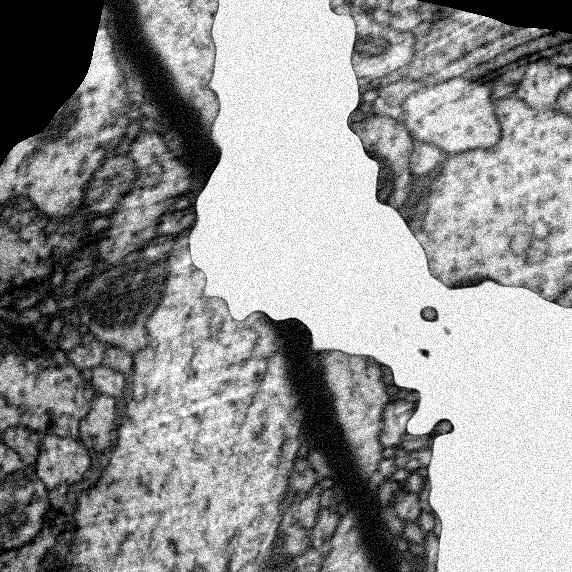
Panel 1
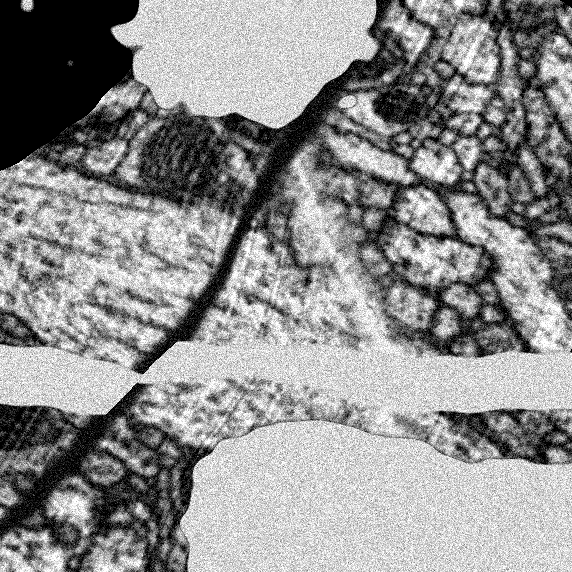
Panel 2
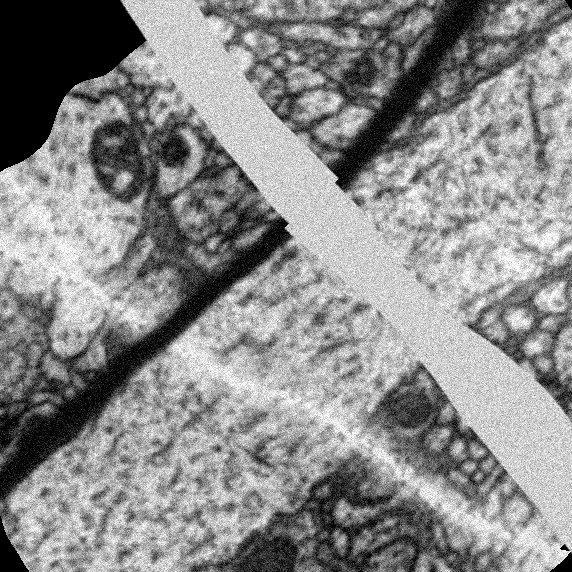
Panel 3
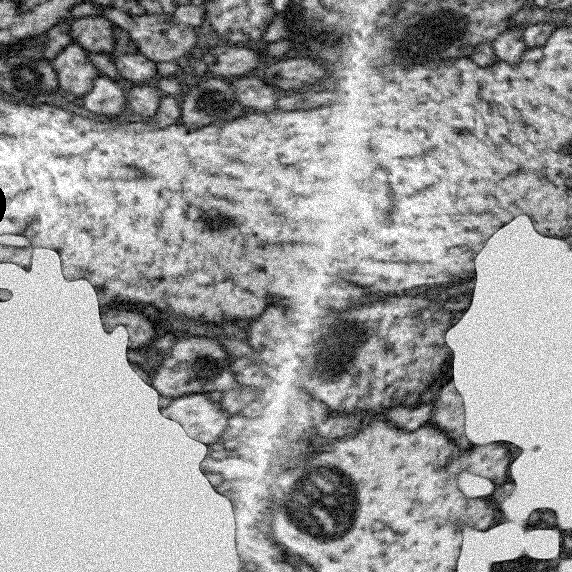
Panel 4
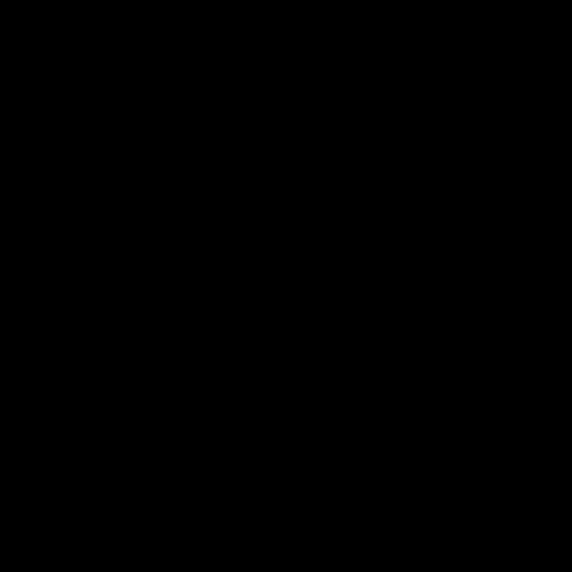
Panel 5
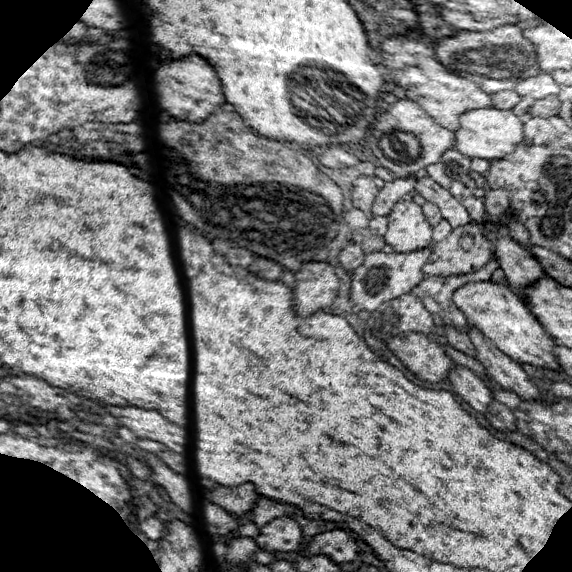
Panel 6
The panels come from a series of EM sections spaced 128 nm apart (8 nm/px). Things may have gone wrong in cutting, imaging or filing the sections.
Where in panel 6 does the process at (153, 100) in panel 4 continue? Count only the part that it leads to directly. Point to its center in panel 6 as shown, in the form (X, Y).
(280, 535)

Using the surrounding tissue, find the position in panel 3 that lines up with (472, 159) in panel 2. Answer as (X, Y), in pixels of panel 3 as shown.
(312, 72)

